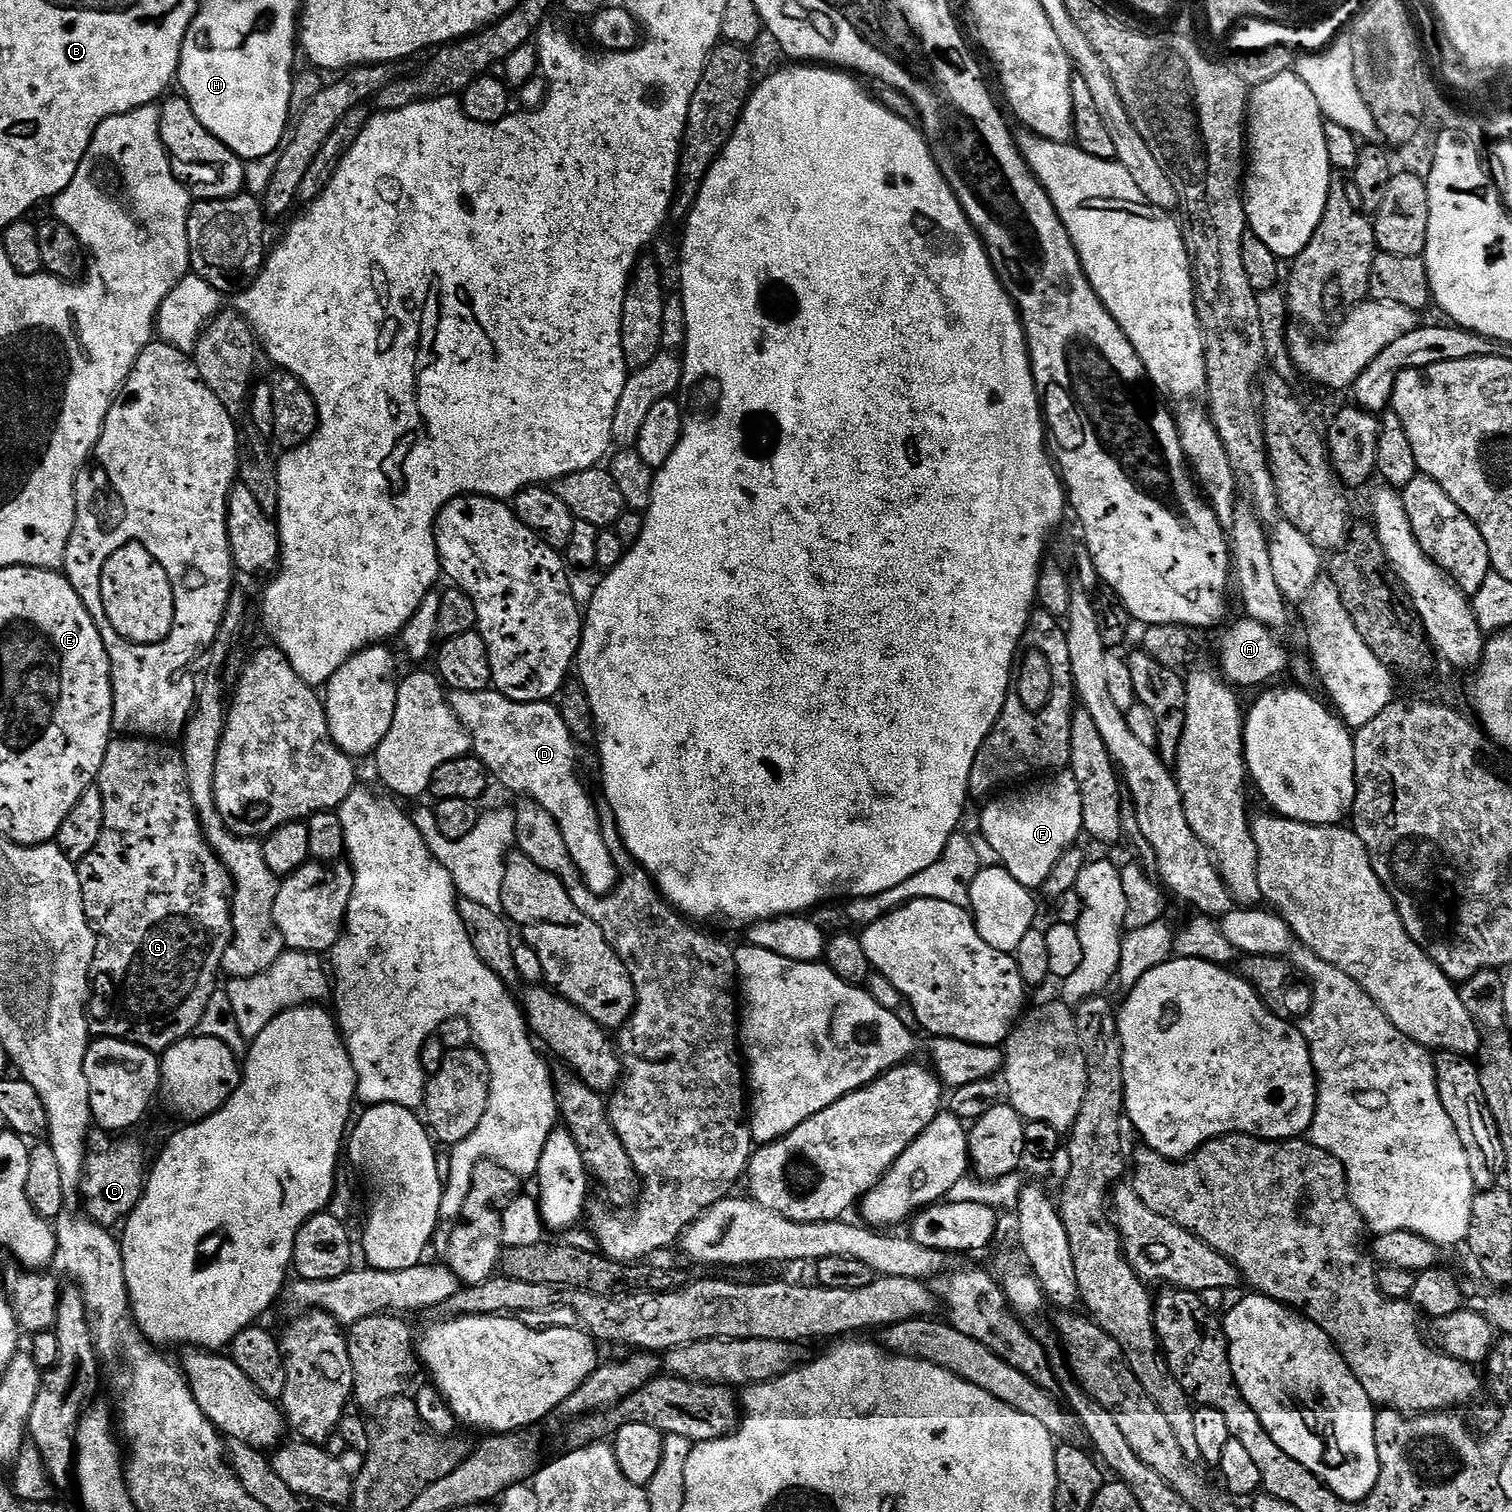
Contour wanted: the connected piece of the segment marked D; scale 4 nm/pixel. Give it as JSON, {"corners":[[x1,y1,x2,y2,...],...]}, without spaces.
{"corners":[[489,690,486,692,454,692,449,691,447,693,448,705,454,710,454,714,458,718,458,722,462,722,462,726,470,734,472,739,472,752,482,761,485,766,488,767,488,775,493,781,496,780,504,788,509,788,512,792,517,792,515,795,520,798,527,798,538,802,542,806,542,810,546,810,546,814,550,814,550,818,554,820,558,826,558,830,562,832,562,842,566,844,566,850,570,854,572,859,572,865,578,870,578,874,584,879,584,884,592,891,596,896,607,896,612,891,614,885,616,885,616,867,614,862,610,858,610,854,606,850,606,842,604,841,604,828,602,823,600,824,600,818,596,814,596,808,592,805,592,796,584,789,584,784,580,781,580,772,576,769,576,751,578,751,578,745,573,740,570,730,566,730,566,722,562,722,562,714,559,707,555,703,545,702,539,700,538,702,518,702,517,700,511,700,506,698,500,692,495,690]]}

